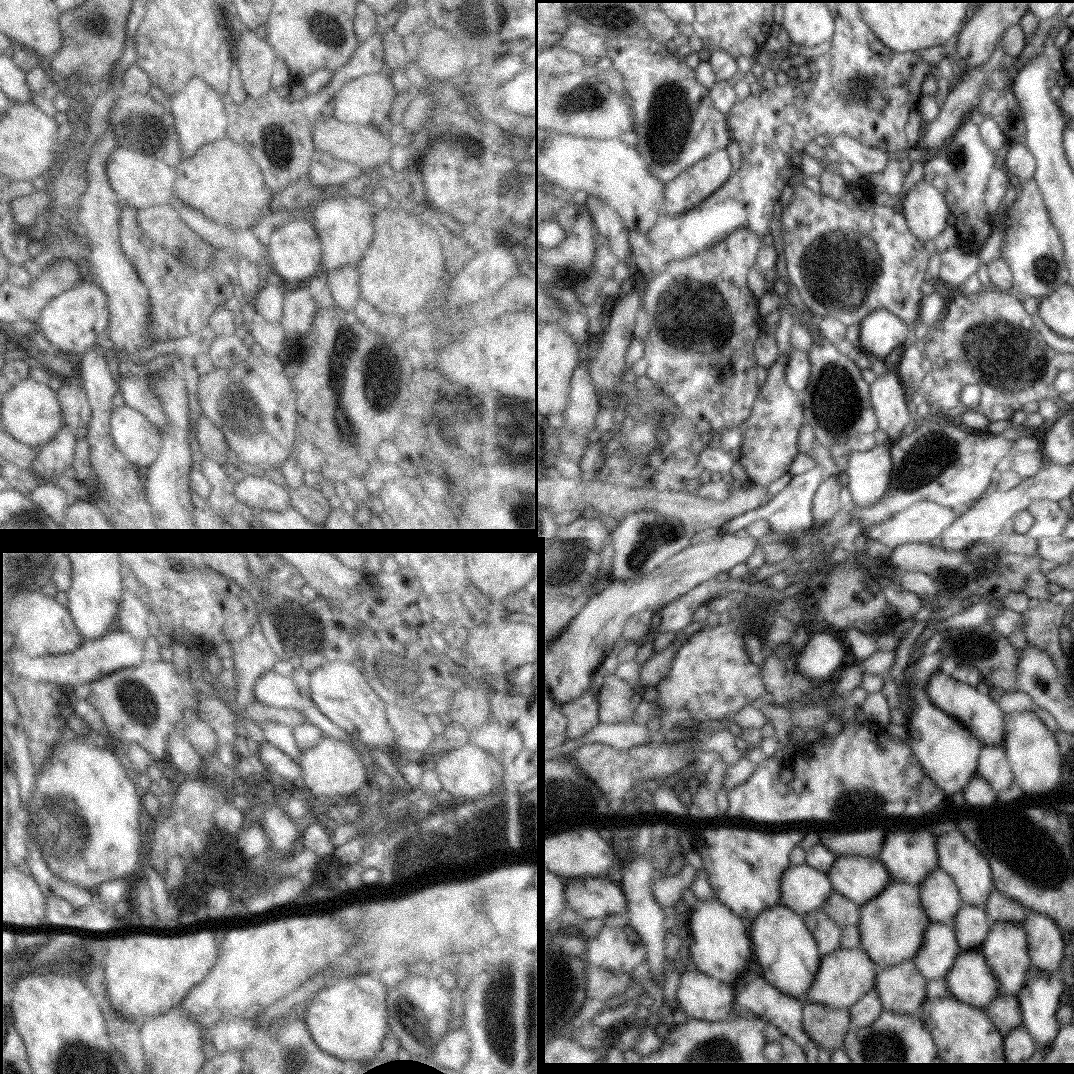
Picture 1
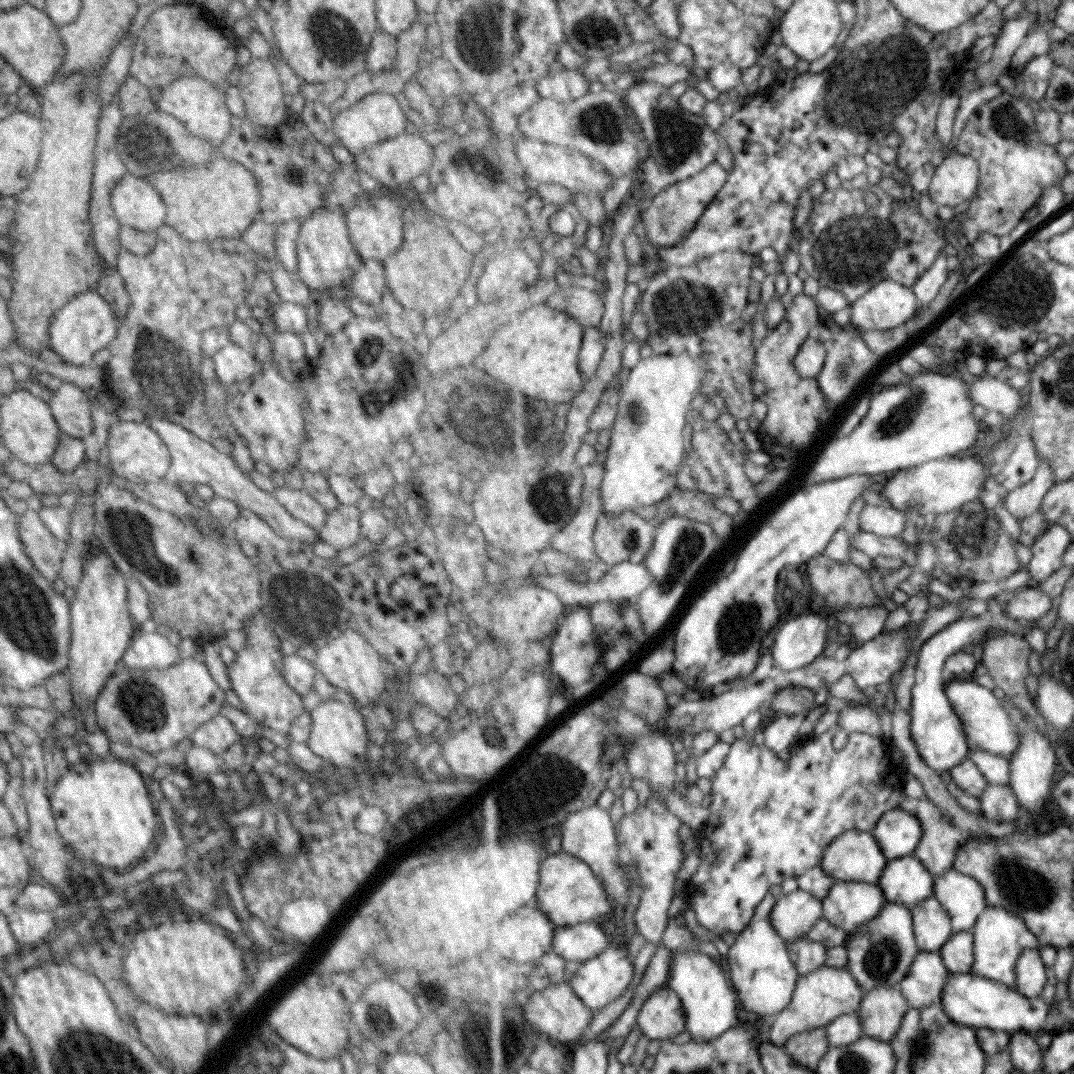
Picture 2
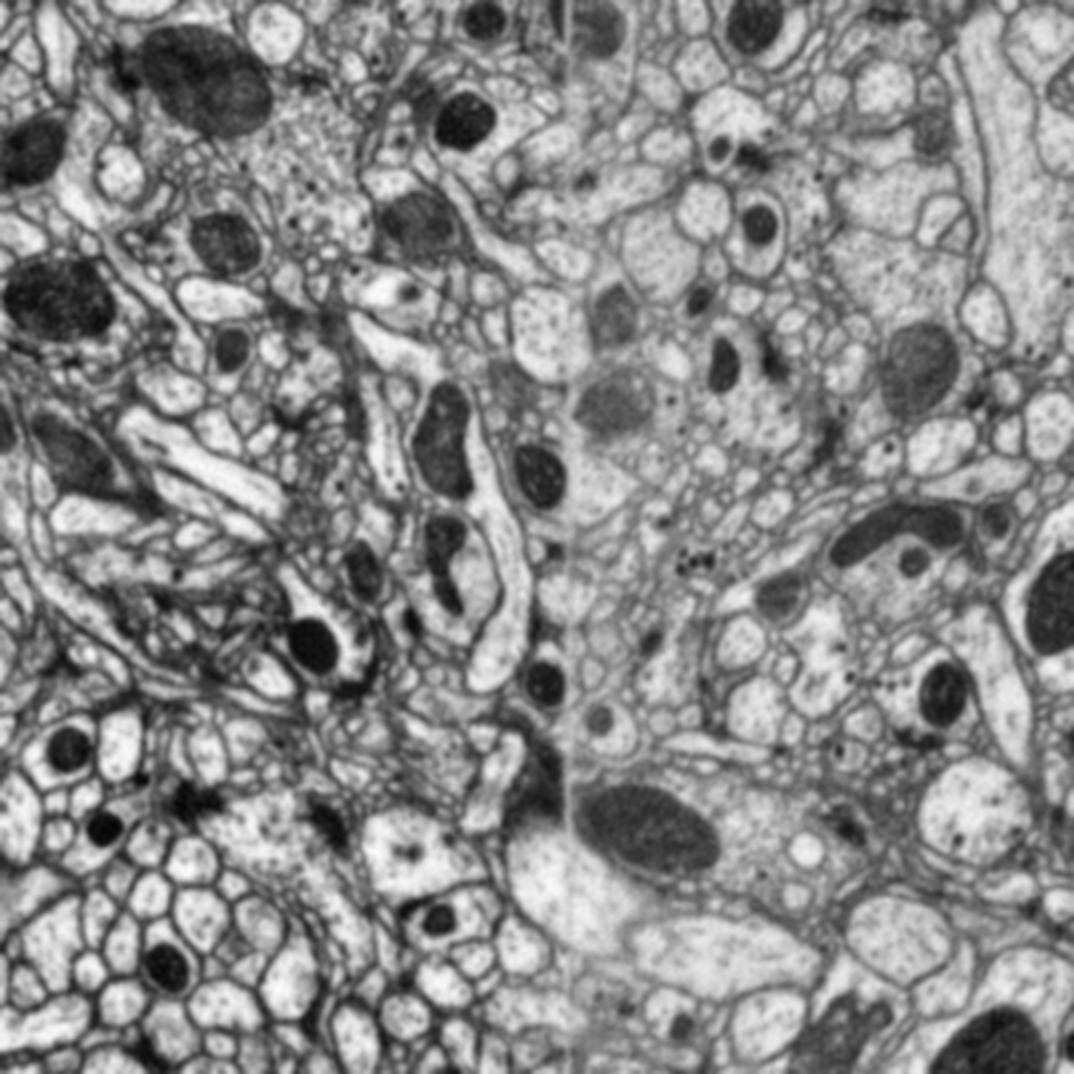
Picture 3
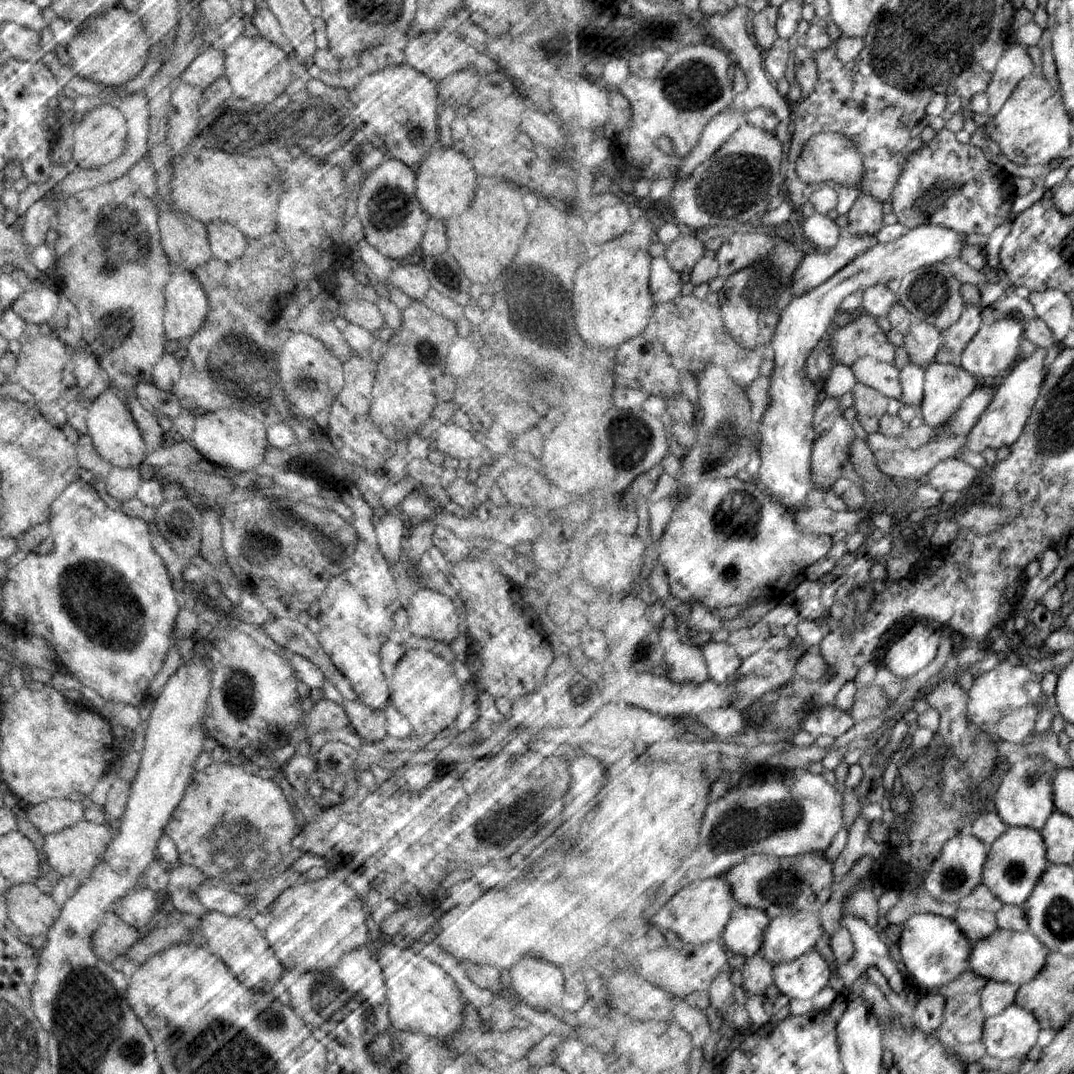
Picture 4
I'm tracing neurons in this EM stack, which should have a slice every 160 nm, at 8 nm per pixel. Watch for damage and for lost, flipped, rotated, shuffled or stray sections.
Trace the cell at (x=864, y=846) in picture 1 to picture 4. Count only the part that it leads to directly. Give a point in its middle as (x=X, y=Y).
(x=1025, y=798)

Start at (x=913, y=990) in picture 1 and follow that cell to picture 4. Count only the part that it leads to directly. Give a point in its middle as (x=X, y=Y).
(x=1068, y=981)

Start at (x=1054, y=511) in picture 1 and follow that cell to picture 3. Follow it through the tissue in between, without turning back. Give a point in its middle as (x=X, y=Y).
(x=41, y=542)

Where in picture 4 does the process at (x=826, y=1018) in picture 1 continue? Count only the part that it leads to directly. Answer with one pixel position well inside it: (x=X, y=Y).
(x=964, y=1017)

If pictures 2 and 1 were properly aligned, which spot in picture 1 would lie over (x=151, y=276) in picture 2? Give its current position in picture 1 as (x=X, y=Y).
(x=151, y=261)

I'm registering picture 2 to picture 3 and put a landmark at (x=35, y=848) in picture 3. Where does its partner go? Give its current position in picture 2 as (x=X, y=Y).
(x=1032, y=842)

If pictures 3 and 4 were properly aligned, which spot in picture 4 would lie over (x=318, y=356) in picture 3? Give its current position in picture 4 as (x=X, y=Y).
(x=844, y=311)

